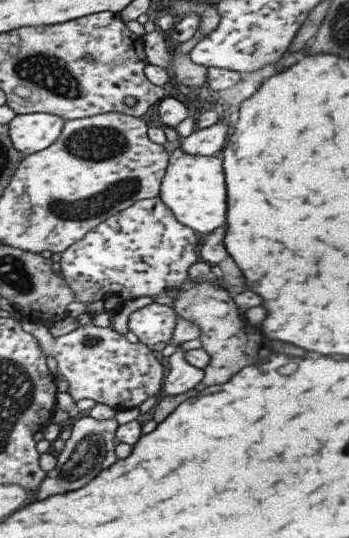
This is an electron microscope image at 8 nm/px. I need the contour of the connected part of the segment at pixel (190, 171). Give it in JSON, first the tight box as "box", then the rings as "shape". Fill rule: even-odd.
{"box":[159,148,225,232],"shape":[[[177,148],[168,157],[159,185],[159,200],[173,213],[173,218],[195,232],[213,232],[225,222],[225,186],[221,160],[213,156],[183,153]]]}

